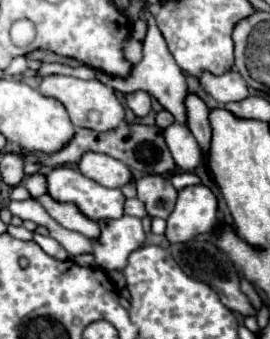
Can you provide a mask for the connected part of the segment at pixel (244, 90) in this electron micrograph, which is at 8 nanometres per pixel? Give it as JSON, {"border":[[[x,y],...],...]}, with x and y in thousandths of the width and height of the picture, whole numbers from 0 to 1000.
{"border":[[[852,204],[822,221],[785,221],[756,209],[733,239],[756,268],[785,280],[815,310],[837,310],[852,298],[896,298],[904,286],[919,286],[919,257],[874,204]]]}

